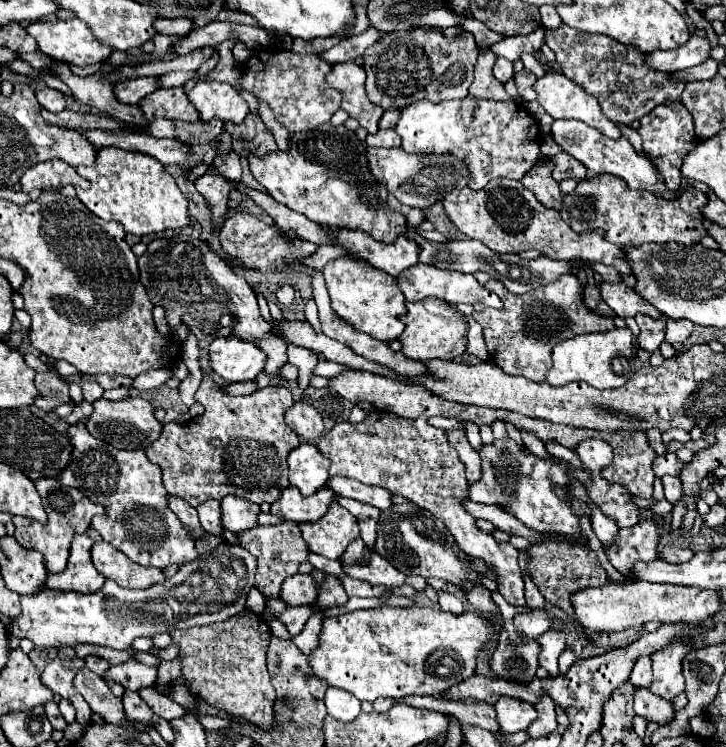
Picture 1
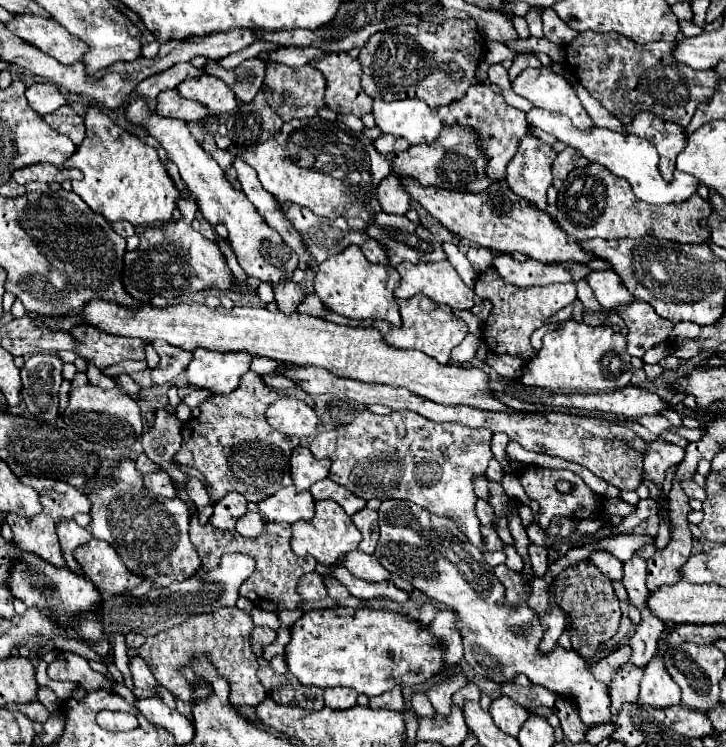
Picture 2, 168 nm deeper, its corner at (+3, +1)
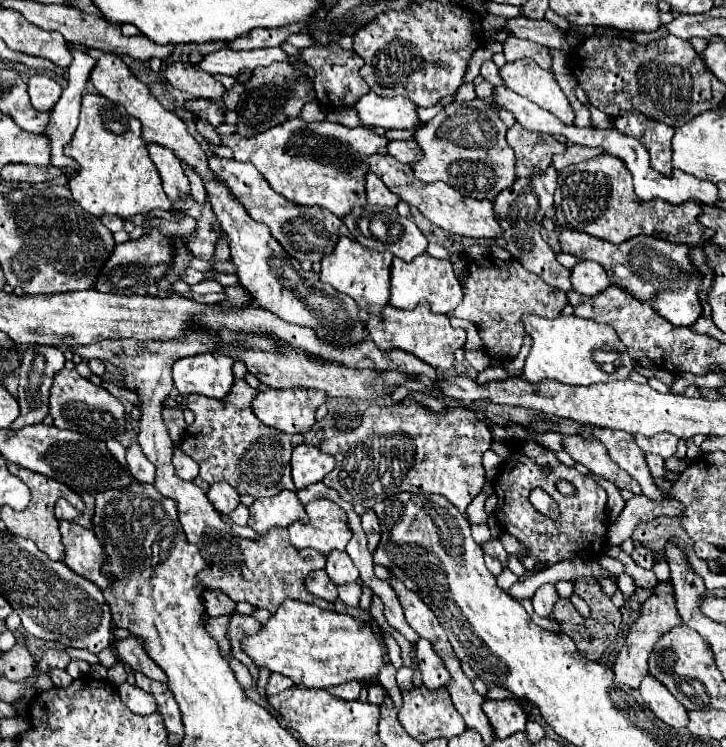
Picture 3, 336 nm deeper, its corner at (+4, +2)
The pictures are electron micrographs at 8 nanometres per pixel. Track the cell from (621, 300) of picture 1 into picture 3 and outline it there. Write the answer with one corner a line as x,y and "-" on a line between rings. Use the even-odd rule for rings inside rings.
583,260
571,270
571,284
573,290
583,296
597,296
603,288
611,286
611,280
607,272
603,272
603,266

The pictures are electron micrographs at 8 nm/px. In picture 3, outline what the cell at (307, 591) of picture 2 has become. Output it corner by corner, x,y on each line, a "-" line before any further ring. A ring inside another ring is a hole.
323,570
311,572
307,576
307,590
311,594
315,594
317,598
323,598
323,600
329,600
329,602
337,600
337,586
331,582
327,572
323,572

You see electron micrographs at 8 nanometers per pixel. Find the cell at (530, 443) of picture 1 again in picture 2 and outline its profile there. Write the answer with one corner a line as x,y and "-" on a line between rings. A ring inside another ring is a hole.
600,551
600,553
592,553
588,559
592,565
596,565
600,569
600,573
604,573
604,577
608,577
610,581
622,581
622,563
608,551

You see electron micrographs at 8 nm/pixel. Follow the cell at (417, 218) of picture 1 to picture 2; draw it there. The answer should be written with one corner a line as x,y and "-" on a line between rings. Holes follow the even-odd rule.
394,175
384,177
384,181
380,181
376,197
386,213
404,215
410,209
410,205
408,205
410,197
408,197
408,193
404,193
404,189
400,189
400,183

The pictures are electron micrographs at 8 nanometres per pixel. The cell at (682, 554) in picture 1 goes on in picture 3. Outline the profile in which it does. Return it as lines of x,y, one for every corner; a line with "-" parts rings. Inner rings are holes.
635,544
635,550
633,550
631,558
641,568
651,568
653,566
653,552
649,548
643,548
643,544

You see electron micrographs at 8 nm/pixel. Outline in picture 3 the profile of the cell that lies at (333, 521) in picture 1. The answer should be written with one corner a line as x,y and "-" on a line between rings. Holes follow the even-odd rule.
315,500
305,506
309,522
289,526
289,540
295,548
313,548
327,556
331,550
345,550
351,540
345,512
331,500

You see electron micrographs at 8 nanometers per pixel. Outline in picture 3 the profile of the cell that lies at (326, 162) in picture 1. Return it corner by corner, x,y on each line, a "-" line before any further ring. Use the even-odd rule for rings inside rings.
291,118
253,138
221,136
221,144
233,150
235,160
251,162
271,188
287,200
301,206
323,206
339,218
351,214
355,206
367,206
365,176
369,168
365,160
371,154
387,152
387,140
363,126
347,128
327,120
305,122
303,118

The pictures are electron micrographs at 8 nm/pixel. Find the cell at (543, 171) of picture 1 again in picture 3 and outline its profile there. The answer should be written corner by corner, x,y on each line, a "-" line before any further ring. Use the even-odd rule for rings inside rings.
521,124
507,130
507,144
515,152
515,174
517,178
527,178
545,172
551,164
553,154
561,154
567,146
551,134
529,132

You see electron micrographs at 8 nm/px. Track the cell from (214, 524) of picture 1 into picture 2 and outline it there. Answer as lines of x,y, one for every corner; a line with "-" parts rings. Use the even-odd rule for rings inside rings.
186,477
186,493
190,495
190,499
194,501
194,505
198,509
202,509
210,503
210,495
208,495
206,487
202,485
202,481
198,481
194,477

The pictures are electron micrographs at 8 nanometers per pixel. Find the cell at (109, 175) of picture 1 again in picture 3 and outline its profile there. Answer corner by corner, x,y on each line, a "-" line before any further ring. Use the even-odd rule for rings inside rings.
85,94
79,126
65,152
81,166
69,180
69,190
93,216
117,214
129,218
157,208
173,208
171,200
163,192
159,170
149,158
147,144
141,140
141,122
129,116
121,104
115,104
101,94

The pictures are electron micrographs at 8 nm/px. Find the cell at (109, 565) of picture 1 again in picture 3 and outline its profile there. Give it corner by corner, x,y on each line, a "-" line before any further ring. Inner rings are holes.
59,522
61,542
65,546
65,564
79,576
91,580
101,590
109,588
117,578
103,574
101,568
107,564
107,552
95,534
79,524

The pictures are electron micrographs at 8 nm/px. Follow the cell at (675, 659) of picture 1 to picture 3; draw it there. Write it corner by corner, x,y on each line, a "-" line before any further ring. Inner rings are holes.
651,674
643,678
639,694
643,696
647,708
665,724
673,728
687,724
687,710
683,708
683,704
679,704
679,700
675,700
675,696
671,696
671,692
667,692
667,688
663,688
663,684
659,684

